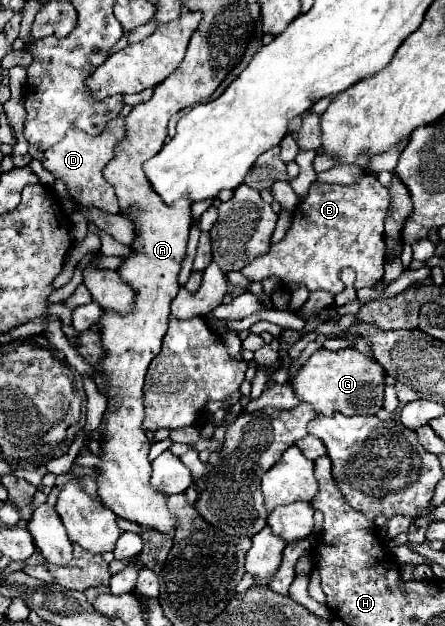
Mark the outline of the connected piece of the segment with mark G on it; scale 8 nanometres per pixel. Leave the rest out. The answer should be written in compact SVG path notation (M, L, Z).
M319 348L295 374L291 386L301 402L313 404L313 408L325 416L331 416L333 412L341 412L345 416L377 414L377 410L383 406L385 376L385 370L375 358L365 356L355 348L343 348L337 352Z

